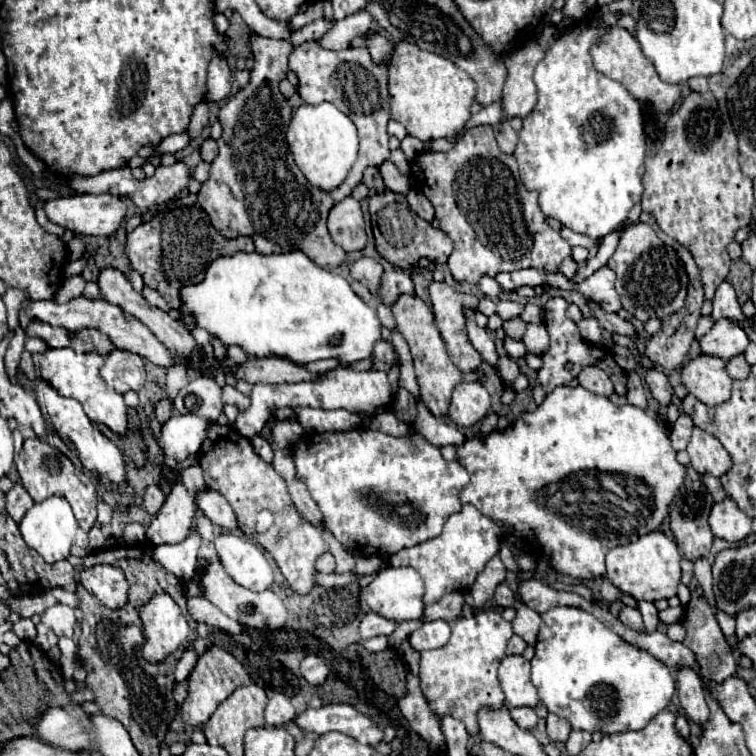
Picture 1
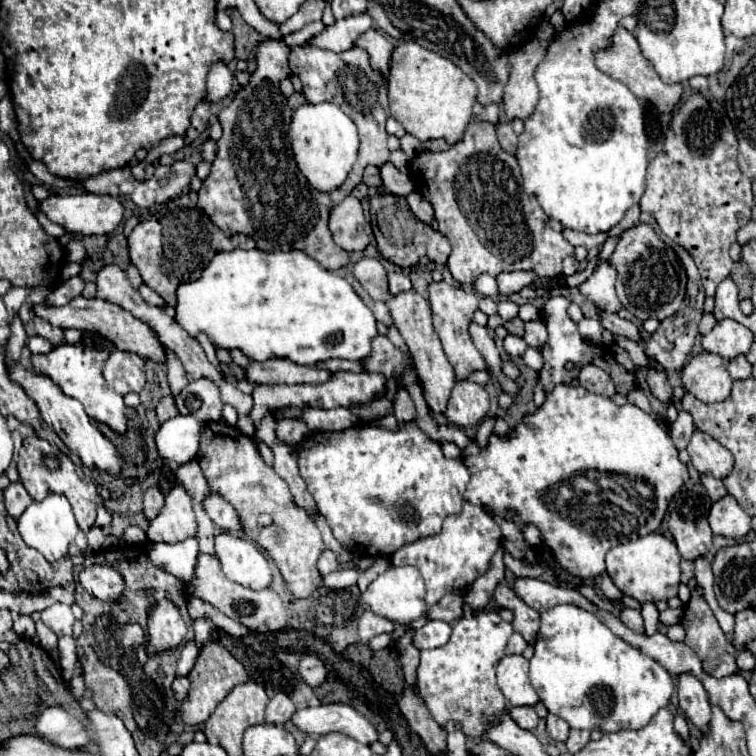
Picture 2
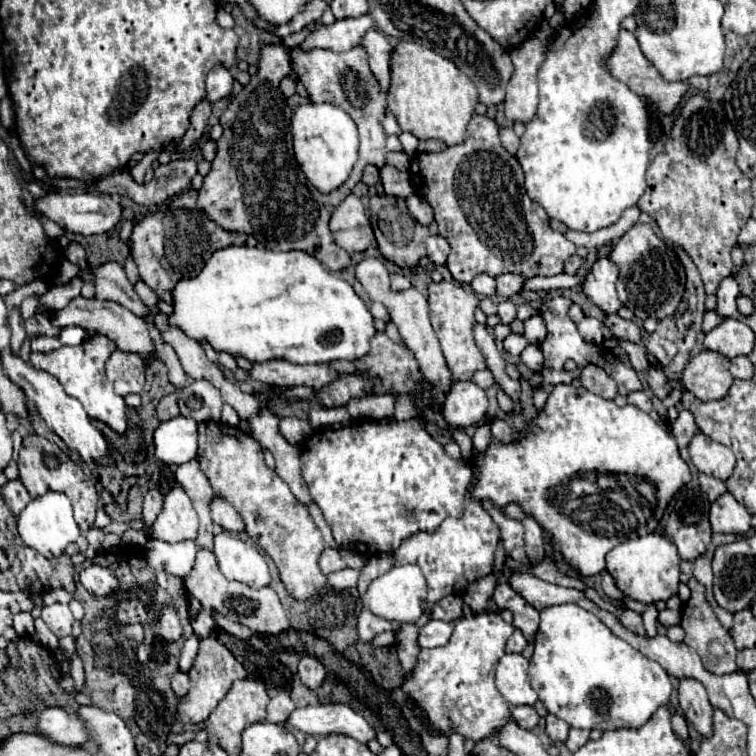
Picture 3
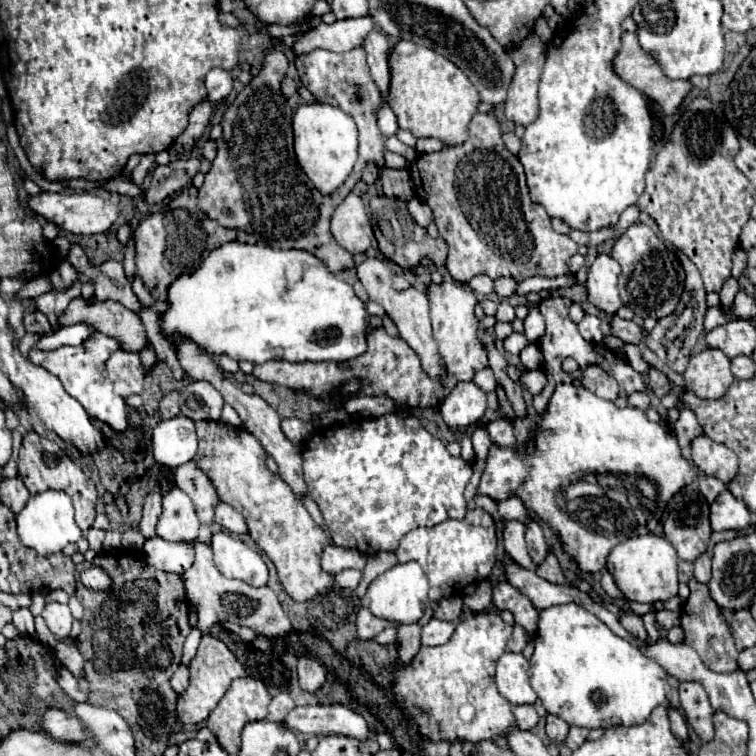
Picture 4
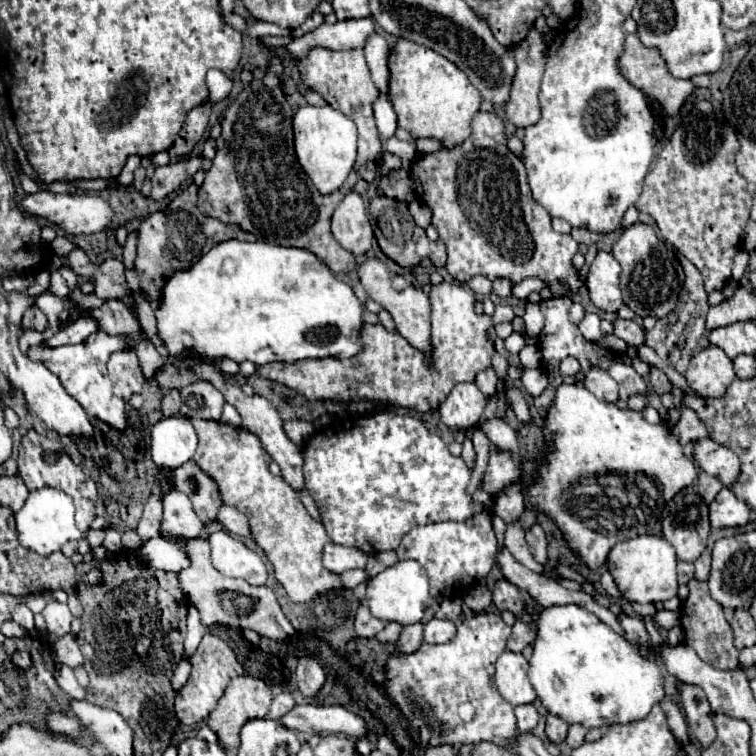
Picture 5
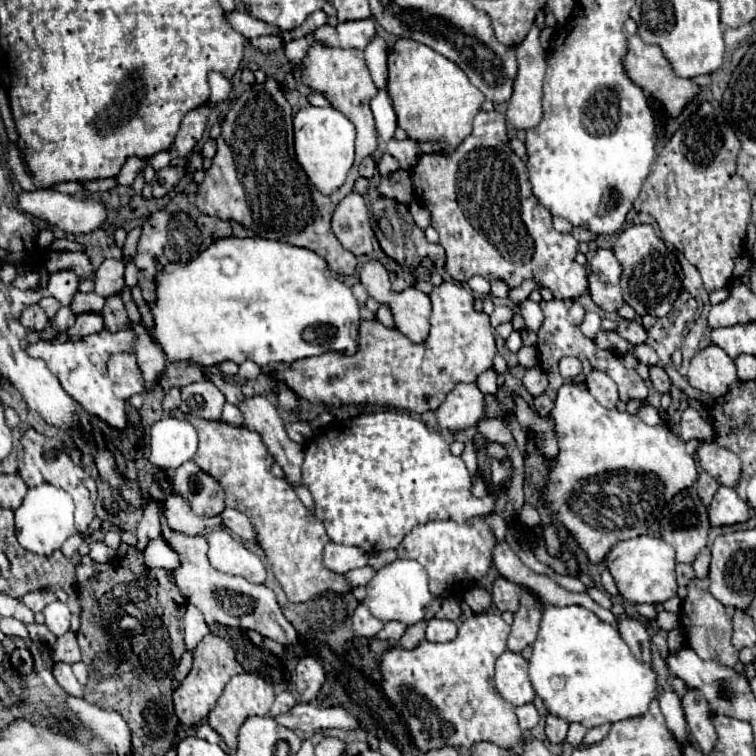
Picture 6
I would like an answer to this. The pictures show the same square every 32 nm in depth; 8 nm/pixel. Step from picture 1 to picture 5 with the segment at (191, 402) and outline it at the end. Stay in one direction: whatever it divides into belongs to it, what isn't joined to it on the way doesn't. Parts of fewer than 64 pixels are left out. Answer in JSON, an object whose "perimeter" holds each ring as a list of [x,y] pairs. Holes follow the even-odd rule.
{"perimeter":[[[204,380],[192,382],[180,390],[182,408],[180,414],[188,418],[204,418],[204,420],[220,420],[224,398],[222,394]]]}

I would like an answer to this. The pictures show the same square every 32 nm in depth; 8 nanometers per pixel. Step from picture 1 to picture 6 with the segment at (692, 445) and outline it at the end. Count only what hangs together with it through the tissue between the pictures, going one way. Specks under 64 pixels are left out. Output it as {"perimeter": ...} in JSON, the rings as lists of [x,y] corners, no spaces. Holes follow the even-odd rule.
{"perimeter":[[[700,442],[696,454],[698,454],[700,466],[710,476],[714,476],[722,486],[734,488],[738,484],[740,460],[734,452],[718,446],[716,442]]]}

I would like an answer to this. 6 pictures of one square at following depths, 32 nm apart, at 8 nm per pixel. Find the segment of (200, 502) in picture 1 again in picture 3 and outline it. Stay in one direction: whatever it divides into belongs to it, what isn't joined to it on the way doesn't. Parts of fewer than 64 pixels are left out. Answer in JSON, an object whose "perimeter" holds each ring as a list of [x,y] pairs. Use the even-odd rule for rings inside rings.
{"perimeter":[[[212,498],[210,512],[212,512],[212,522],[222,526],[224,530],[228,530],[228,532],[242,532],[244,530],[244,522],[242,522],[240,514],[226,500]]]}

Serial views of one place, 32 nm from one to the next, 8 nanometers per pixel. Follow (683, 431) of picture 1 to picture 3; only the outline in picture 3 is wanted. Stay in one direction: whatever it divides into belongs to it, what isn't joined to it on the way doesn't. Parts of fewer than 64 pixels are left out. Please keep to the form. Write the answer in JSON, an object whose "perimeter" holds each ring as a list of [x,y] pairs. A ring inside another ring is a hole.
{"perimeter":[[[680,410],[678,420],[672,424],[670,432],[672,432],[678,448],[686,448],[690,444],[690,438],[698,432],[698,426],[694,422],[694,416],[688,410]]]}

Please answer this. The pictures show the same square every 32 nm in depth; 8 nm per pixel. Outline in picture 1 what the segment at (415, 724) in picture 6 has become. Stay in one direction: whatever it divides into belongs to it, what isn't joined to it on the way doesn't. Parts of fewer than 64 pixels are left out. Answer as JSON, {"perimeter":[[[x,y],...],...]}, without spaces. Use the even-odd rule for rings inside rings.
{"perimeter":[[[478,610],[472,618],[456,618],[446,646],[420,652],[420,686],[438,716],[452,716],[466,724],[470,734],[478,734],[476,712],[480,706],[500,708],[504,692],[498,682],[498,666],[506,656],[506,644],[512,638],[512,624],[496,610]]]}

